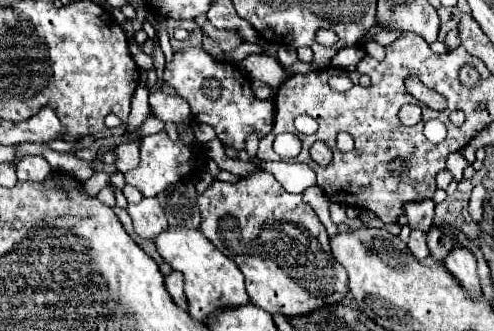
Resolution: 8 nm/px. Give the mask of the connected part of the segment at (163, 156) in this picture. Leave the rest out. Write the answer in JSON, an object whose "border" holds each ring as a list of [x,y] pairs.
{"border":[[[165,131],[141,137],[139,147],[141,147],[141,161],[137,169],[133,169],[133,173],[127,173],[127,177],[133,175],[133,187],[137,187],[145,197],[155,197],[169,185],[175,185],[183,177],[193,175],[197,171],[197,153],[189,149],[189,145],[185,145],[183,139],[171,141]]]}

